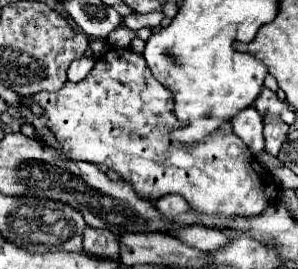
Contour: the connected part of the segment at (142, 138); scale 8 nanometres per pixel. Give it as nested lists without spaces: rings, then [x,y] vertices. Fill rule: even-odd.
[[[111,48],[97,60],[95,68],[87,74],[85,80],[77,84],[67,80],[63,88],[55,92],[37,92],[27,98],[21,96],[17,112],[23,124],[31,124],[35,128],[37,140],[63,152],[65,158],[103,164],[109,170],[115,170],[125,182],[131,182],[133,190],[141,198],[149,202],[155,202],[167,194],[179,194],[203,220],[217,220],[219,226],[215,226],[215,230],[219,232],[225,232],[227,224],[235,218],[261,216],[279,198],[281,192],[271,172],[259,164],[253,154],[249,154],[249,148],[241,142],[241,138],[231,134],[231,126],[223,126],[221,132],[217,130],[213,138],[207,138],[207,142],[199,142],[197,146],[173,142],[169,138],[169,126],[179,126],[179,122],[173,118],[171,98],[173,96],[169,90],[153,78],[141,54],[135,54],[129,48]],[[27,100],[37,102],[43,112],[33,114],[31,108],[27,108]]]

